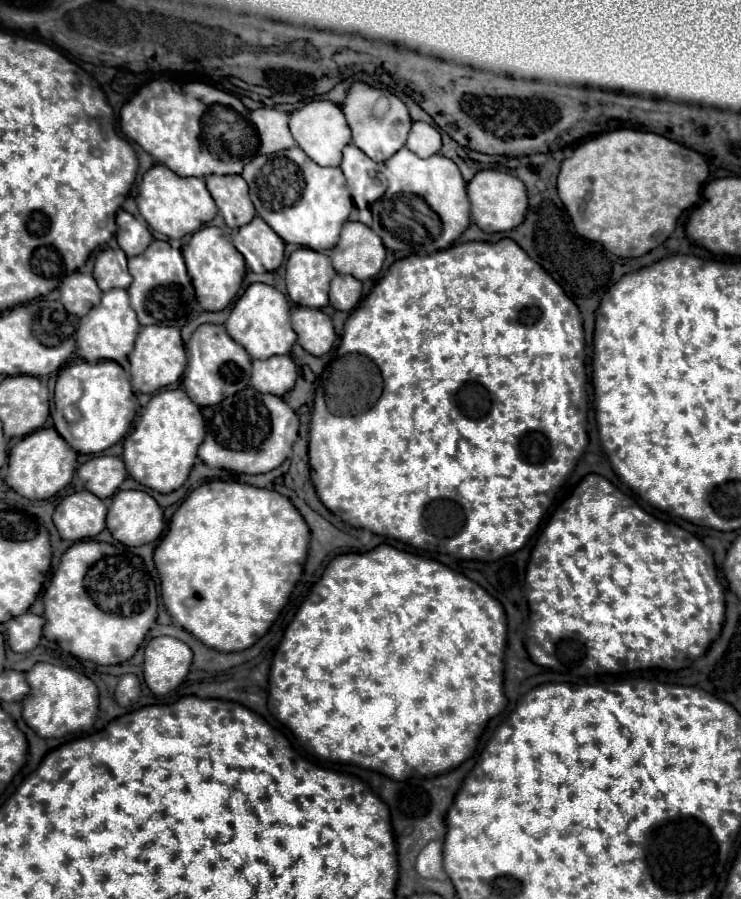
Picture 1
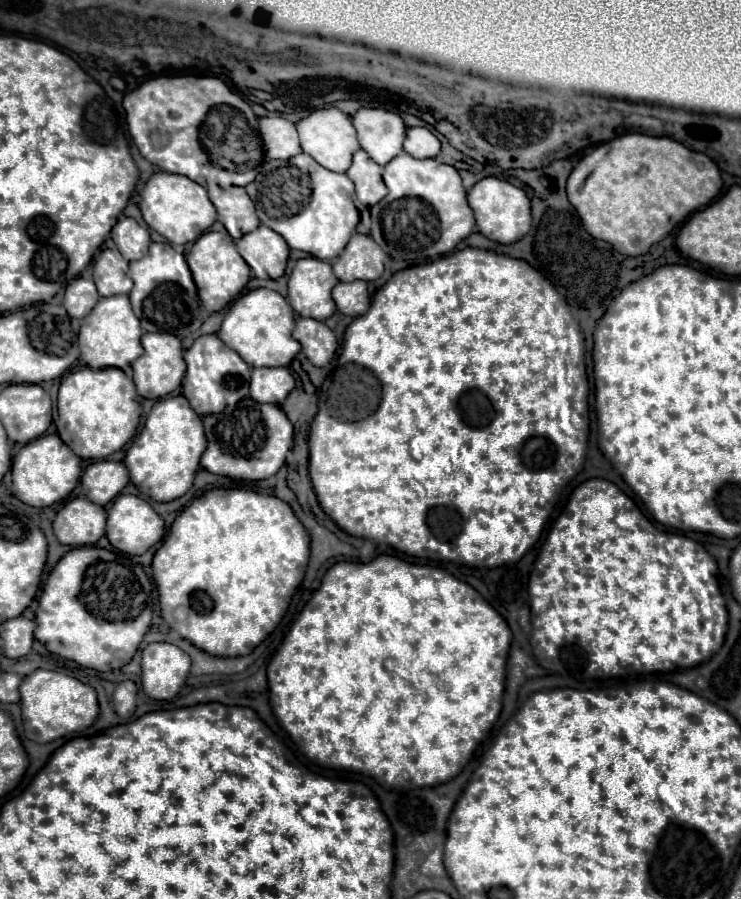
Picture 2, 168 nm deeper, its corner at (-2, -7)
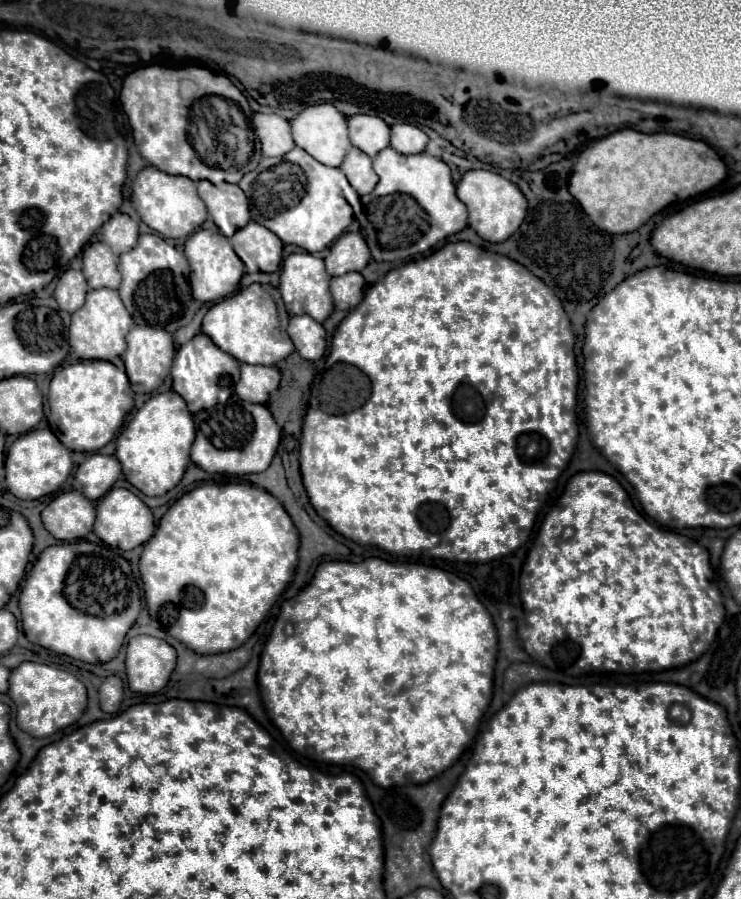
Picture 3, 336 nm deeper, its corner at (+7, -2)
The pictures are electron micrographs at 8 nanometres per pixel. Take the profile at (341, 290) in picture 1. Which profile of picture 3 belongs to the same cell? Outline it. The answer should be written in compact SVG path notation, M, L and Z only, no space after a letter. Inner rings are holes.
M345 273L341 277L331 279L331 293L335 299L335 307L349 311L359 305L365 291L365 279L361 273Z

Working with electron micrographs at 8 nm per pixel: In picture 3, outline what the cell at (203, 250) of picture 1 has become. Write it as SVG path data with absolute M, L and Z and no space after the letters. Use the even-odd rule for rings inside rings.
M207 229L195 231L185 241L185 257L191 267L189 283L191 283L193 297L203 303L229 297L237 289L237 285L245 273L245 265L241 265L241 259L237 257L237 253L233 253L229 239L217 231L207 231Z

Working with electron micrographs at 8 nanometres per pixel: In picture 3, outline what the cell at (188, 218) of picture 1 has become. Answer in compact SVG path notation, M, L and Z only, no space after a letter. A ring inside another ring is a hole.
M145 167L139 171L133 181L131 203L139 213L141 221L163 237L187 237L207 219L207 207L197 195L197 183L187 177L163 173L157 167Z

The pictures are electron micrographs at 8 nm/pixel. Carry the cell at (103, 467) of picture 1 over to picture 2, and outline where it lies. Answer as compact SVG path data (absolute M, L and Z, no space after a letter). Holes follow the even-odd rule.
M94 462L84 470L82 488L86 496L100 506L108 506L128 484L128 470L122 462Z

